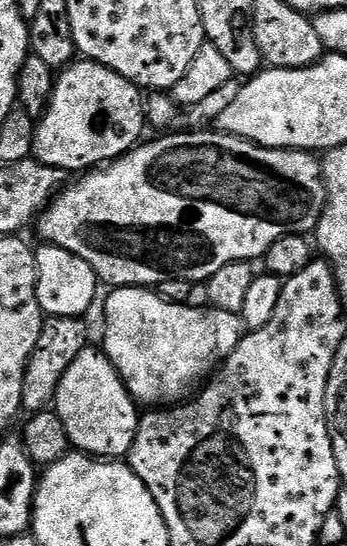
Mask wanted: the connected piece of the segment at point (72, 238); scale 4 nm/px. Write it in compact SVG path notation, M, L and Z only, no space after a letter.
M198 128L193 132L182 133L186 134L166 134L163 138L152 139L151 142L143 141L123 154L121 158L115 158L113 162L101 168L83 173L79 177L82 178L79 182L71 181L65 189L55 193L52 201L36 219L41 241L80 256L80 260L87 262L105 285L107 282L107 287L150 288L161 282L163 278L169 277L183 280L195 280L194 278L208 280L229 262L250 262L255 260L254 258L261 259L266 249L276 244L276 240L280 240L280 236L291 231L295 234L309 235L317 227L319 220L322 219L322 210L326 206L326 181L322 178L322 163L313 153L305 150L269 150L266 146L257 146L255 142L249 142L231 134L223 134L214 128Z

